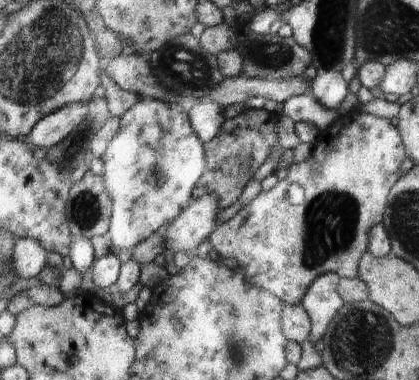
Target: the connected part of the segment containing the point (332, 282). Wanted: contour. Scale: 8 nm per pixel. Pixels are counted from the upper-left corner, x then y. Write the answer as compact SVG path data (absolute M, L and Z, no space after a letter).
M324 273L310 285L309 291L303 296L303 307L313 322L309 339L314 344L325 336L327 328L345 303L338 293L340 279L338 273Z

